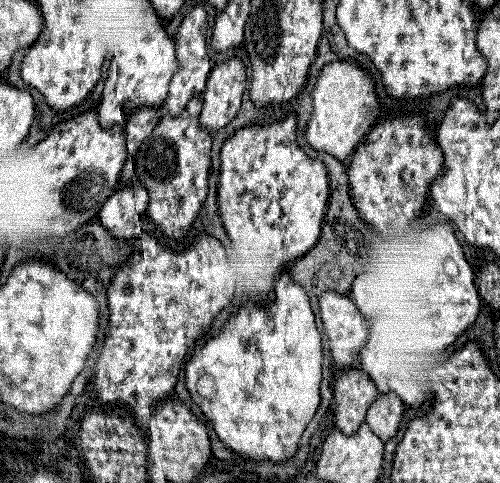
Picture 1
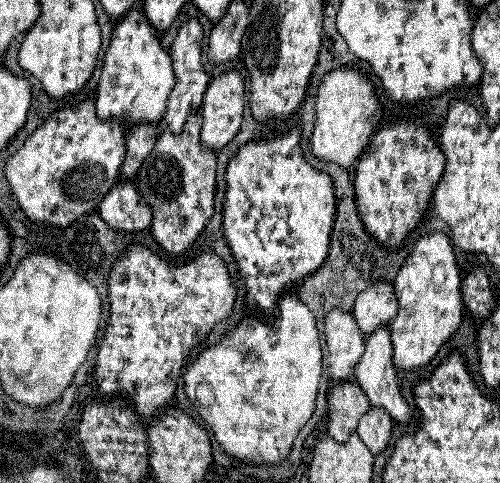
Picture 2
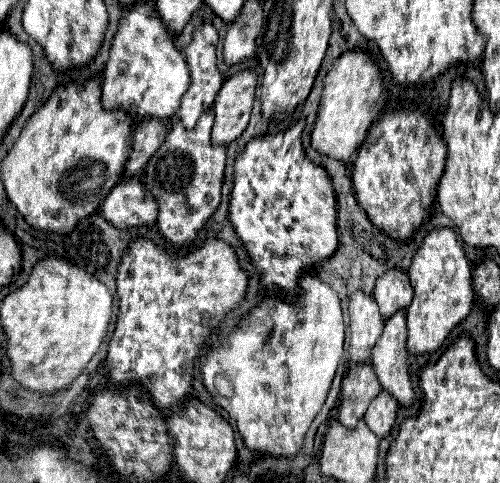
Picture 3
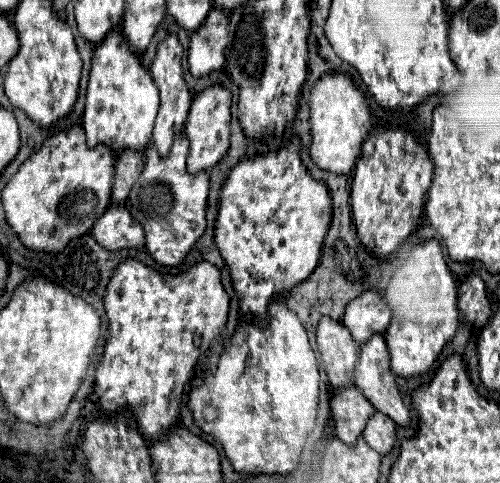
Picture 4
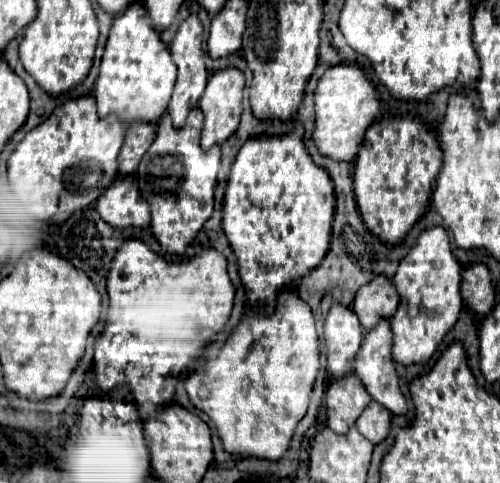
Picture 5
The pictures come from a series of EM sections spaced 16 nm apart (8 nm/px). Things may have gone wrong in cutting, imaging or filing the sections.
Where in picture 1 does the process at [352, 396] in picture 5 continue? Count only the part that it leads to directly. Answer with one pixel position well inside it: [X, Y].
[355, 391]

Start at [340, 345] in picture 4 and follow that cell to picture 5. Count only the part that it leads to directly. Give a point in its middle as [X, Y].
[344, 333]

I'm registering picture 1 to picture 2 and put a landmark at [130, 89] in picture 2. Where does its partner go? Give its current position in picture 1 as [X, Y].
[133, 76]

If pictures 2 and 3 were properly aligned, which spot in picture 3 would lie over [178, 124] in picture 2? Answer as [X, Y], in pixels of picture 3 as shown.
[191, 122]

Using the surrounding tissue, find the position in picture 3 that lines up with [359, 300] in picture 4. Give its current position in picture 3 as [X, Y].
[386, 275]

